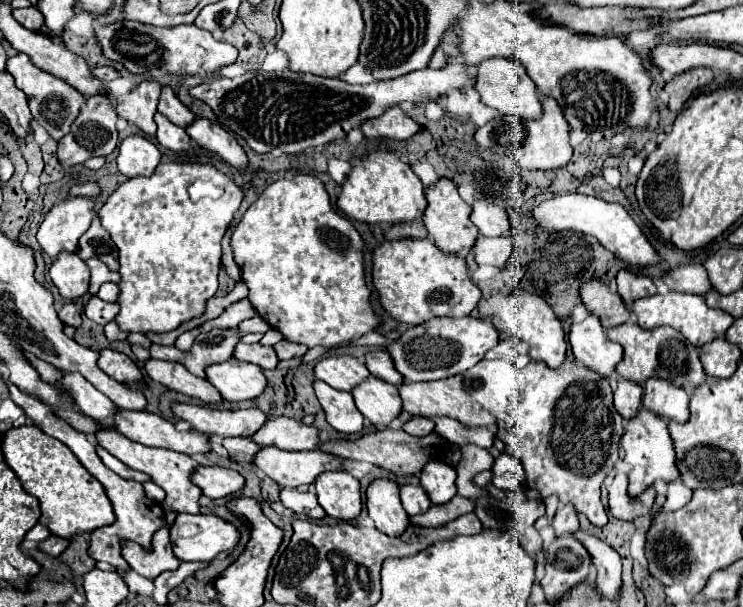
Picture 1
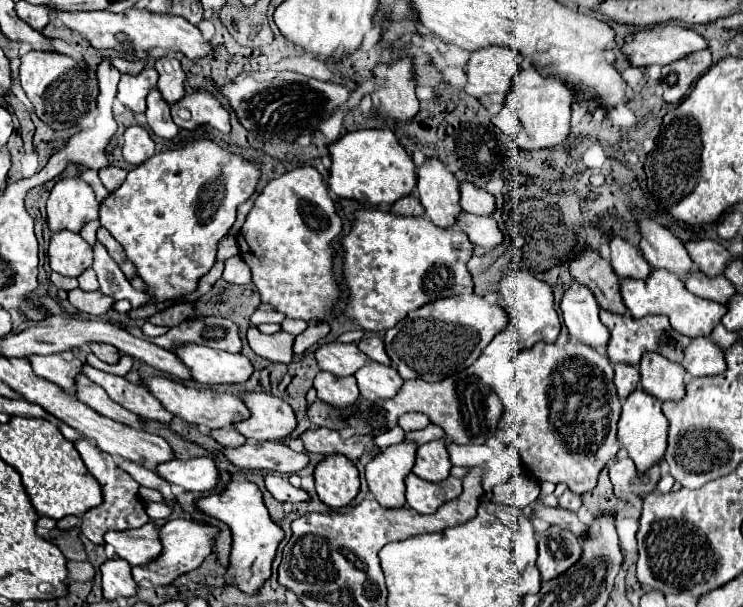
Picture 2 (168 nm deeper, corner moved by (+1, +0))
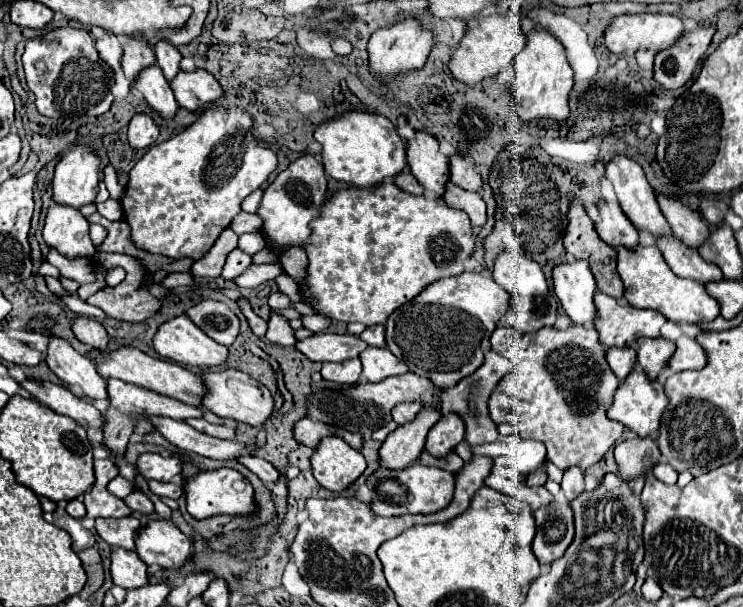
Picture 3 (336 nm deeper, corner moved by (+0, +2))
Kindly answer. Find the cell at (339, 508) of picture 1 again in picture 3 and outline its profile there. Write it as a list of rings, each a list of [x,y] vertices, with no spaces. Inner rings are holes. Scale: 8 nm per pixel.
[[[336,436],[324,438],[312,456],[314,478],[330,492],[346,490],[364,470],[364,456]]]

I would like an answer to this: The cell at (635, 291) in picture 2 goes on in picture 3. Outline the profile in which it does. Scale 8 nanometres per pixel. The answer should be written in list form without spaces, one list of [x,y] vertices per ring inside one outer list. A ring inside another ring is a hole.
[[[640,246],[636,252],[618,248],[618,274],[624,282],[624,298],[634,308],[658,310],[676,324],[704,324],[720,314],[720,304],[706,292],[706,288],[694,280],[680,280],[674,276],[656,246]]]

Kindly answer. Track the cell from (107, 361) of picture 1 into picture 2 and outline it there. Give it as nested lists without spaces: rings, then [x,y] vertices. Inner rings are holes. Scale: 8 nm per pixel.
[[[91,342],[91,344],[89,344],[89,348],[91,348],[91,352],[93,352],[99,360],[109,362],[109,364],[115,364],[115,362],[121,358],[121,356],[119,356],[119,350],[115,350],[115,346],[111,346],[111,344]]]

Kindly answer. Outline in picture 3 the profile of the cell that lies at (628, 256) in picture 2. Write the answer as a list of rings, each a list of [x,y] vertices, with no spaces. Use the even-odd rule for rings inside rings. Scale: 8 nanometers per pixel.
[[[602,202],[600,216],[602,222],[596,226],[596,232],[608,246],[634,250],[640,244],[636,228],[632,228],[632,222],[626,220],[618,202]]]

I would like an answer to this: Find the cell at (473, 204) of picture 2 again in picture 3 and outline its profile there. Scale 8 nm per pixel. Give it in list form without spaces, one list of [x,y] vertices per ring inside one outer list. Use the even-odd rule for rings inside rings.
[[[458,154],[450,158],[450,182],[468,192],[482,192],[482,178],[474,172],[474,166]]]

